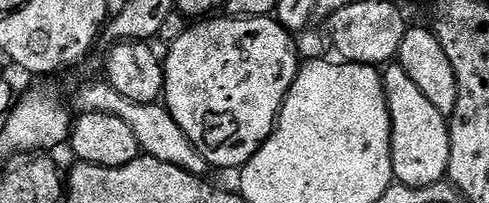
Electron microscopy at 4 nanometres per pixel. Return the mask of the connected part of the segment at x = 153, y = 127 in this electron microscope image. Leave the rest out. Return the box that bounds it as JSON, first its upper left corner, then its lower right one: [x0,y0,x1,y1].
[71,79,210,177]

